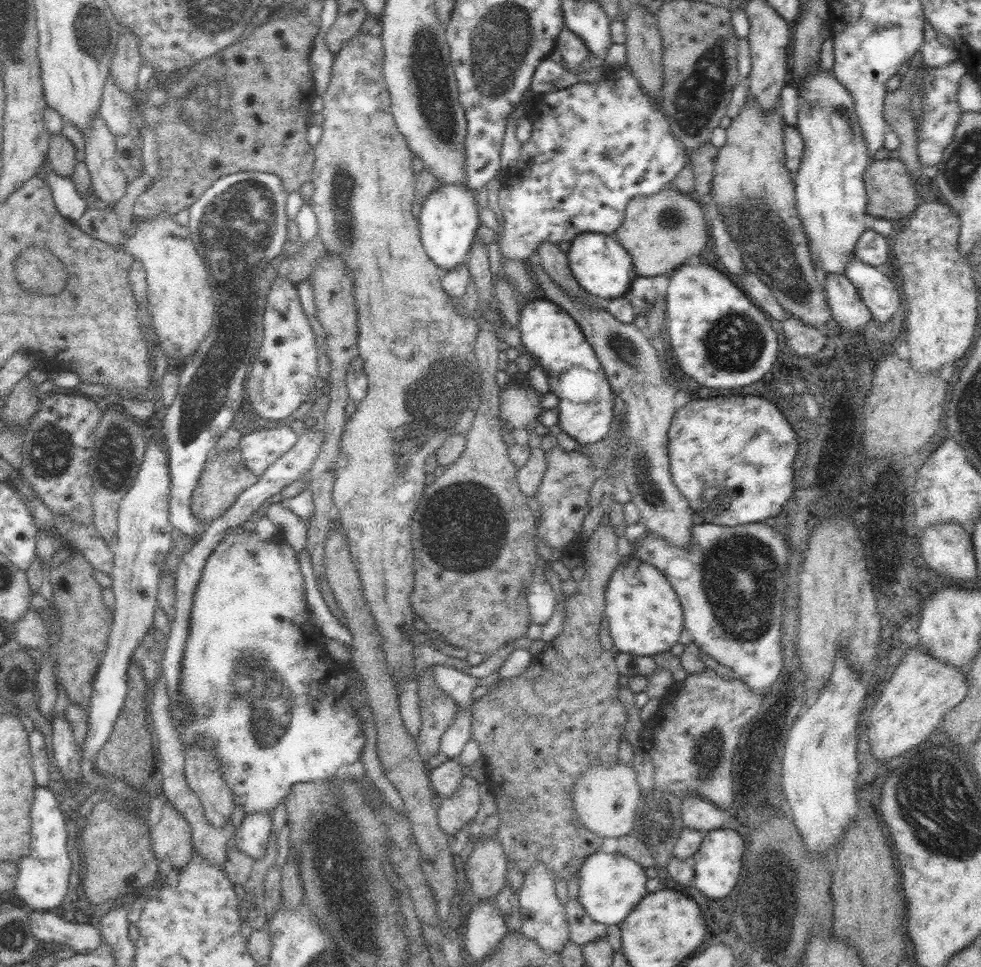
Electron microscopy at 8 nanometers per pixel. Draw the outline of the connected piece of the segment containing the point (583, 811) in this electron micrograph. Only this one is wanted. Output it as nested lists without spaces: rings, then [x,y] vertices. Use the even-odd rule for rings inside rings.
[[[616,762],[612,768],[602,768],[602,764],[596,764],[588,768],[574,786],[572,794],[578,823],[598,836],[614,837],[624,840],[624,836],[632,836],[634,830],[636,804],[640,796],[645,795],[637,782],[637,774],[628,764]]]

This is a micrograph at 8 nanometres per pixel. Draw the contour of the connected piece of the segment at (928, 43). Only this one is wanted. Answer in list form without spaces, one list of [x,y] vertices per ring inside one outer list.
[[[928,20],[924,21],[924,40],[919,48],[922,52],[923,66],[943,66],[960,60],[960,51],[956,46],[945,46]]]

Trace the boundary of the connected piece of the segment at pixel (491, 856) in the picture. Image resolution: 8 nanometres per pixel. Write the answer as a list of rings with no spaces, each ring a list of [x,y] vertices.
[[[497,835],[482,836],[466,862],[466,876],[478,900],[495,900],[507,883],[509,862]]]

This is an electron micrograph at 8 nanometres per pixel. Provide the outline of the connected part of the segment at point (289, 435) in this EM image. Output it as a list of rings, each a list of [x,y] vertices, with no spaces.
[[[288,426],[262,429],[244,433],[239,449],[247,468],[260,477],[277,458],[296,444],[297,439],[298,435]]]

